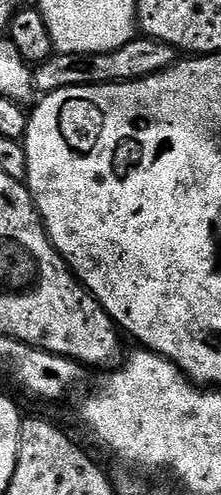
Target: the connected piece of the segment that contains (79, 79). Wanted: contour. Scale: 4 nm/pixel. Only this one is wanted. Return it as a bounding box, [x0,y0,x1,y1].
[32,37,177,94]

